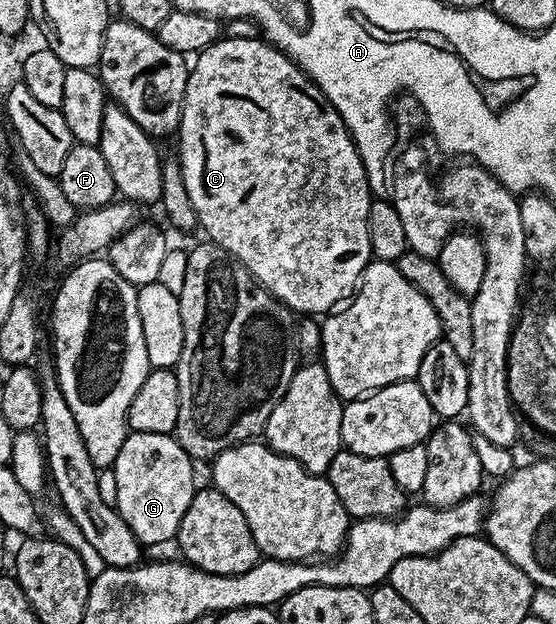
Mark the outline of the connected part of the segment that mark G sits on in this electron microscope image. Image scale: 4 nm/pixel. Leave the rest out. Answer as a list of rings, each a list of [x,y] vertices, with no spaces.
[[[133,430],[122,444],[122,452],[118,452],[116,464],[111,467],[118,480],[115,508],[133,536],[145,547],[160,546],[175,539],[194,493],[192,466],[193,459],[172,434]]]

